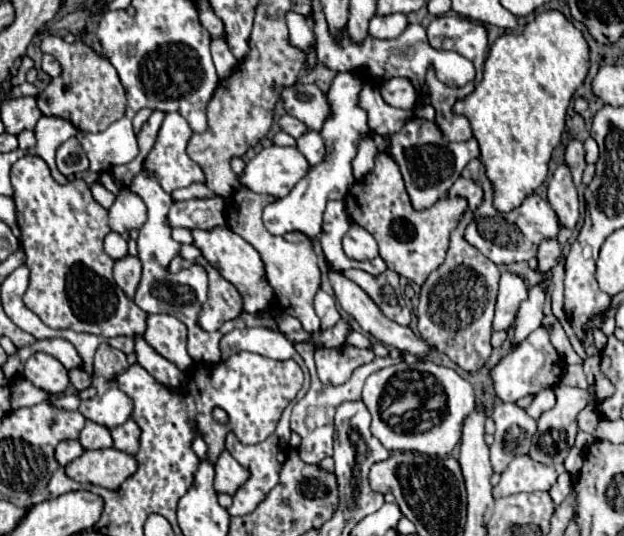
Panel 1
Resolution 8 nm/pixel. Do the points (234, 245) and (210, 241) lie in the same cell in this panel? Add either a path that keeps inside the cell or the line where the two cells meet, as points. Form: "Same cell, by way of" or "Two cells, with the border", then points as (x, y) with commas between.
Same cell, by way of (222, 243)

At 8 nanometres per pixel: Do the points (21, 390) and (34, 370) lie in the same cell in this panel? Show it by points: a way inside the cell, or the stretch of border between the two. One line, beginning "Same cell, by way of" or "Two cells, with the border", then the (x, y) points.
Two cells, with the border (21, 377), (24, 377), (26, 380), (29, 380), (29, 383), (35, 384), (37, 387), (43, 388), (45, 391), (50, 392), (52, 396)

